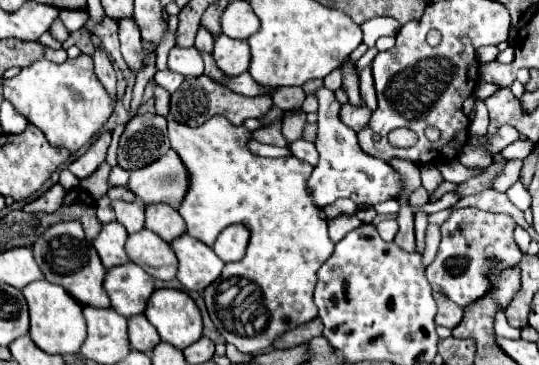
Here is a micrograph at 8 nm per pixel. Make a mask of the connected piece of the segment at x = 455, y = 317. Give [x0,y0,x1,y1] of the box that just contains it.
[433,292,463,328]

